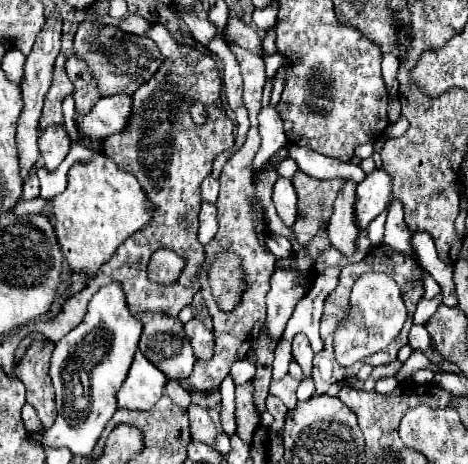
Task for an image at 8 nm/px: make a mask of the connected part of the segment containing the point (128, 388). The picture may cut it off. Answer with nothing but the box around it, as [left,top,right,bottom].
[116,352,166,410]

